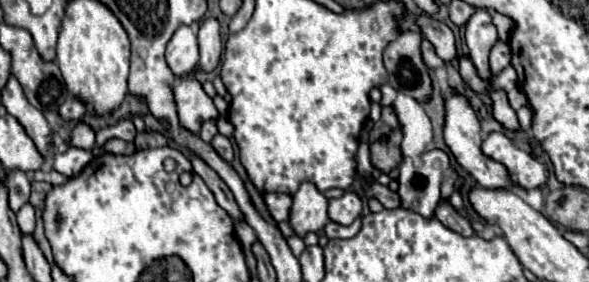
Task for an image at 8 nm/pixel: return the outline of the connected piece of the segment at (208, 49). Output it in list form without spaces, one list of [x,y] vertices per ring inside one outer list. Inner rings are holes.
[[[203,19],[197,29],[199,37],[199,67],[203,71],[213,71],[219,65],[223,43],[221,43],[221,25],[217,19]]]

